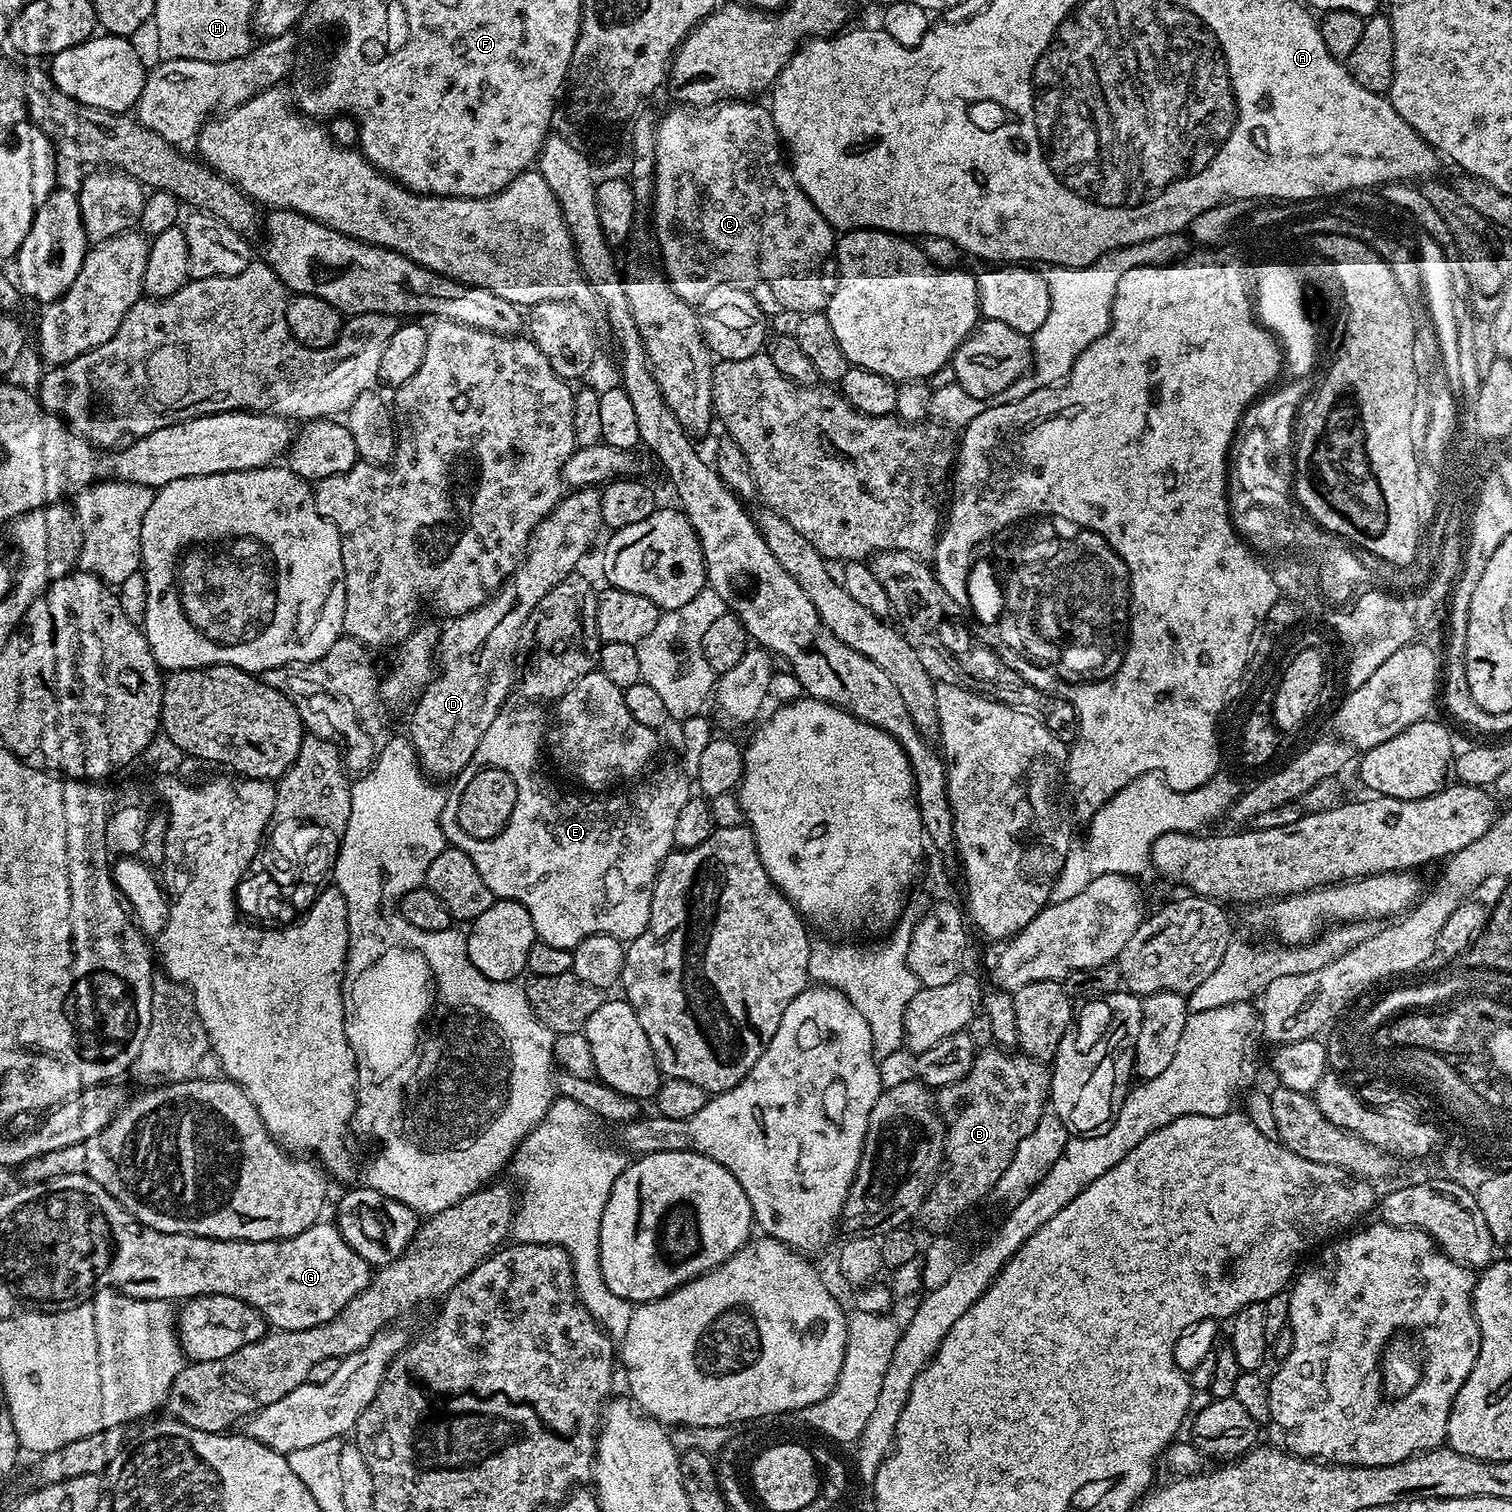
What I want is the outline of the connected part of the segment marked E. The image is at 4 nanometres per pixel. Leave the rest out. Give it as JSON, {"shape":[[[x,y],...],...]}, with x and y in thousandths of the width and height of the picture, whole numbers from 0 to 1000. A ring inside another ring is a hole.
{"shape":[[[339,464],[331,468],[321,485],[319,485],[319,491],[316,491],[316,496],[313,496],[313,501],[311,501],[309,509],[298,517],[291,542],[294,556],[308,564],[313,573],[316,573],[316,578],[319,578],[319,583],[324,586],[326,593],[348,599],[356,624],[379,628],[388,619],[396,618],[408,619],[411,623],[417,623],[420,619],[424,619],[430,610],[431,587],[434,585],[437,571],[445,563],[446,546],[451,533],[454,533],[456,528],[456,516],[446,507],[429,510],[429,516],[424,515],[424,519],[417,522],[413,526],[386,530],[381,526],[372,526],[360,511],[360,505],[357,503],[357,497],[361,495],[361,479],[360,481],[360,471],[357,469],[359,468],[354,464],[343,465]],[[317,507],[329,507],[335,509],[339,514],[341,513],[343,530],[335,552],[313,557],[302,545],[302,532],[304,521],[311,514],[310,510]]]}

